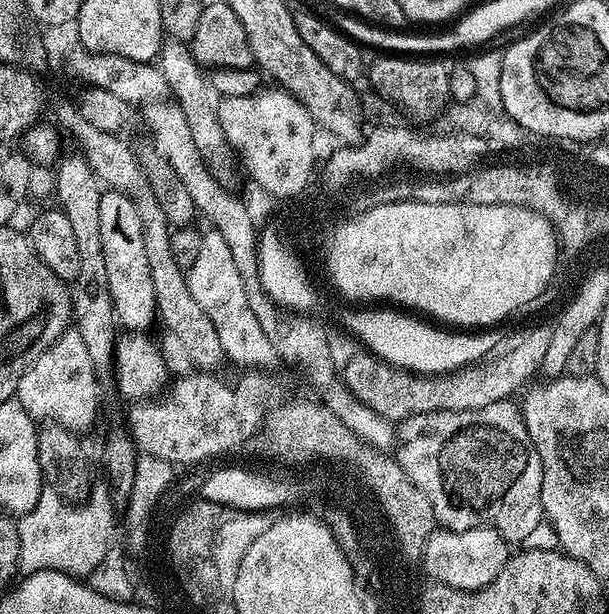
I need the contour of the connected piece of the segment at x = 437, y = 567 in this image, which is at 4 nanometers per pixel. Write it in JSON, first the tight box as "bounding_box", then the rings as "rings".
{"bounding_box":[421,528,510,589],"rings":[[[435,528],[422,552],[421,568],[425,576],[435,583],[451,585],[457,589],[483,589],[492,583],[504,569],[510,558],[510,545],[495,529],[452,531]]]}

